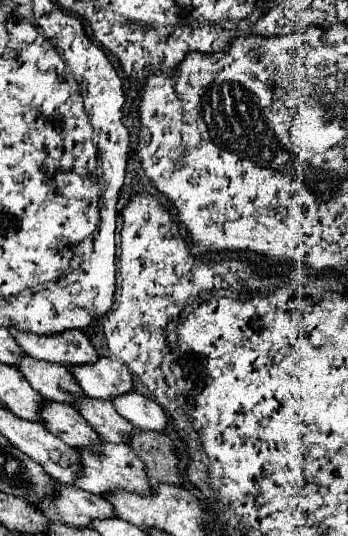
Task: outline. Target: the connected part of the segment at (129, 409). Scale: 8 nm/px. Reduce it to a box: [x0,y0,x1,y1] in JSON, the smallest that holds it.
[114,391,168,431]

